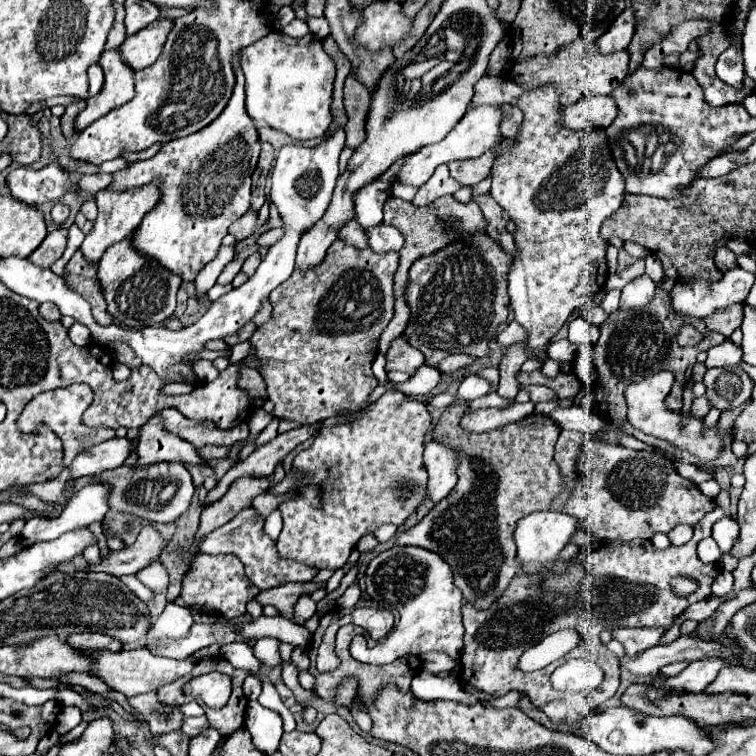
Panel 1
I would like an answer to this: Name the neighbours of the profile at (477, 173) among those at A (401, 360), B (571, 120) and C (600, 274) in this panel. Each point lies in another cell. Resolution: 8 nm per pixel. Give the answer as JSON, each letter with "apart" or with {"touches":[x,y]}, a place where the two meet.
{"A":"apart","B":"apart","C":{"touches":[491,163]}}

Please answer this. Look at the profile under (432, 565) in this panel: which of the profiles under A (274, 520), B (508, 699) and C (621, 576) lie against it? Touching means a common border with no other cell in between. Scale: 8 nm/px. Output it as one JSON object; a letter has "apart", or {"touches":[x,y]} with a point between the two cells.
{"A":"apart","B":"apart","C":{"touches":[463,631]}}

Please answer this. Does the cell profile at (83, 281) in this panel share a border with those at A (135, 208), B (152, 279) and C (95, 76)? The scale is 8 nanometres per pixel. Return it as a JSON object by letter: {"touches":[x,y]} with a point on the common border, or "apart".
{"A":{"touches":[86,258]},"B":{"touches":[103,294]},"C":"apart"}

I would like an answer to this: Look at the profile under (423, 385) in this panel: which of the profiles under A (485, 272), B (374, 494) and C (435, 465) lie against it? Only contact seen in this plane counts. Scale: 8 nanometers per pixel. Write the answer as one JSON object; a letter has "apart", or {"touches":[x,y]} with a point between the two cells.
{"A":{"touches":[431,364]},"B":{"touches":[399,390]},"C":"apart"}

